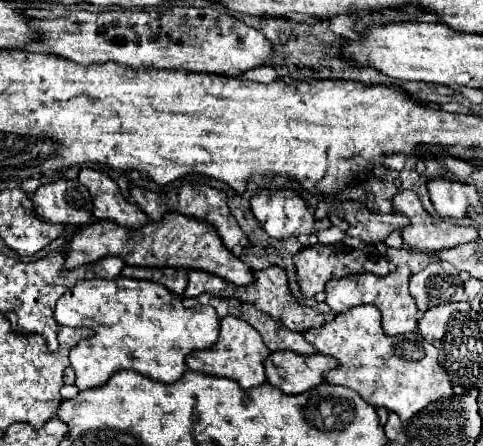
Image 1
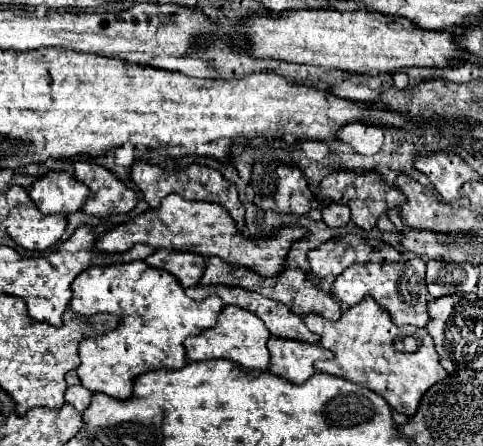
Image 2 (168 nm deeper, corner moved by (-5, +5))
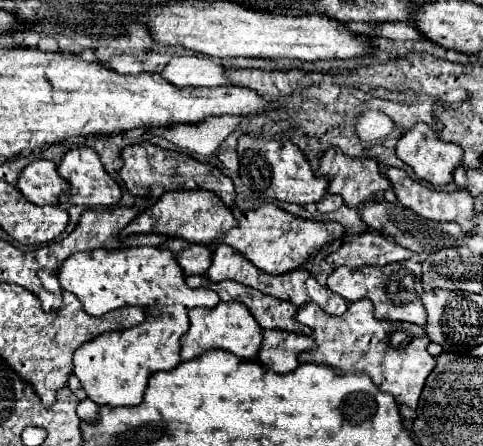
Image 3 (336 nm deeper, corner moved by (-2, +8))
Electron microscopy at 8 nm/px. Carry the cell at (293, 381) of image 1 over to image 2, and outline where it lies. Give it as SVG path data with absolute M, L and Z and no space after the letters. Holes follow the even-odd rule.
M269 337L269 371L277 377L283 377L291 383L305 383L313 373L313 363L319 359L331 359L333 353L321 345L309 345L291 339Z

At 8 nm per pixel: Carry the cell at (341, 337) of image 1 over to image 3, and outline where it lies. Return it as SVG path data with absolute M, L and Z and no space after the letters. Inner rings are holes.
M368 298L352 302L342 316L330 316L316 304L304 304L296 312L296 320L314 330L316 350L300 354L300 362L326 364L340 374L366 374L382 390L394 396L398 404L416 408L428 374L436 366L436 358L426 352L430 344L420 326L408 322L388 322L374 318L374 304Z

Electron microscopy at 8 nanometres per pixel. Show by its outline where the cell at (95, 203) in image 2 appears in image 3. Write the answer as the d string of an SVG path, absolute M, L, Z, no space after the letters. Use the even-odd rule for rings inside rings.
M80 148L80 150L68 150L58 166L58 174L70 182L70 190L64 192L64 196L60 198L60 202L70 202L76 206L86 206L86 208L94 208L94 206L116 206L122 198L120 194L120 186L116 184L116 180L112 180L108 176L108 172L104 170L98 154L92 148Z

